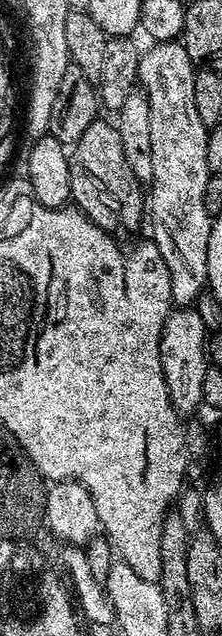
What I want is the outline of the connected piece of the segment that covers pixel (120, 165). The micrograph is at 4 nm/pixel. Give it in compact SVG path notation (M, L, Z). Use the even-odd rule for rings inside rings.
M105 119L92 122L72 146L69 158L70 195L82 214L108 233L136 228L138 220L144 217L144 185L132 175L132 167L124 159L124 143L120 143L117 124L109 125Z

